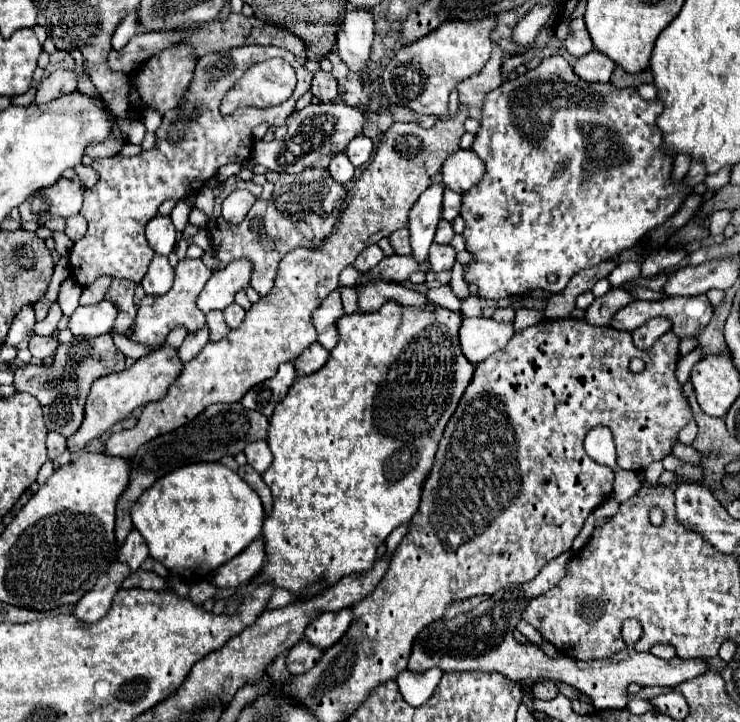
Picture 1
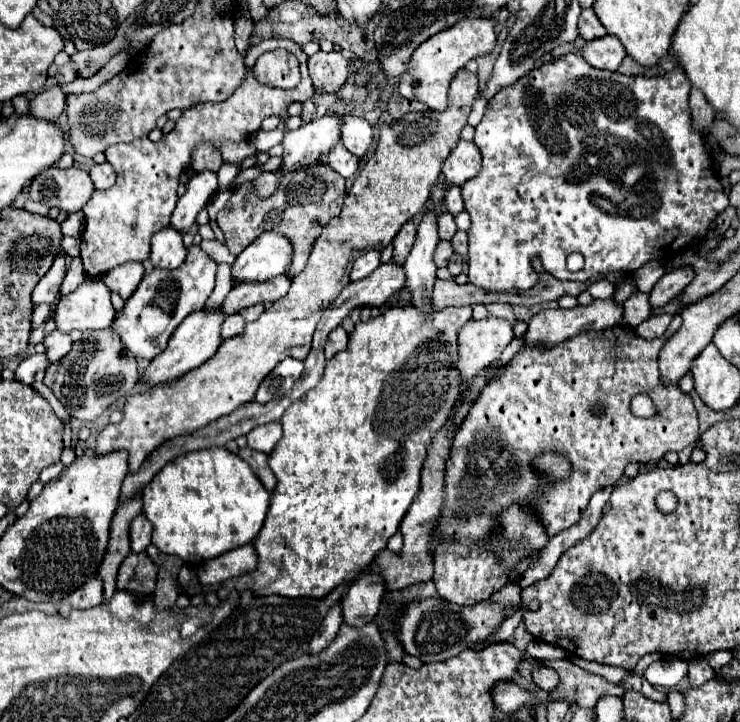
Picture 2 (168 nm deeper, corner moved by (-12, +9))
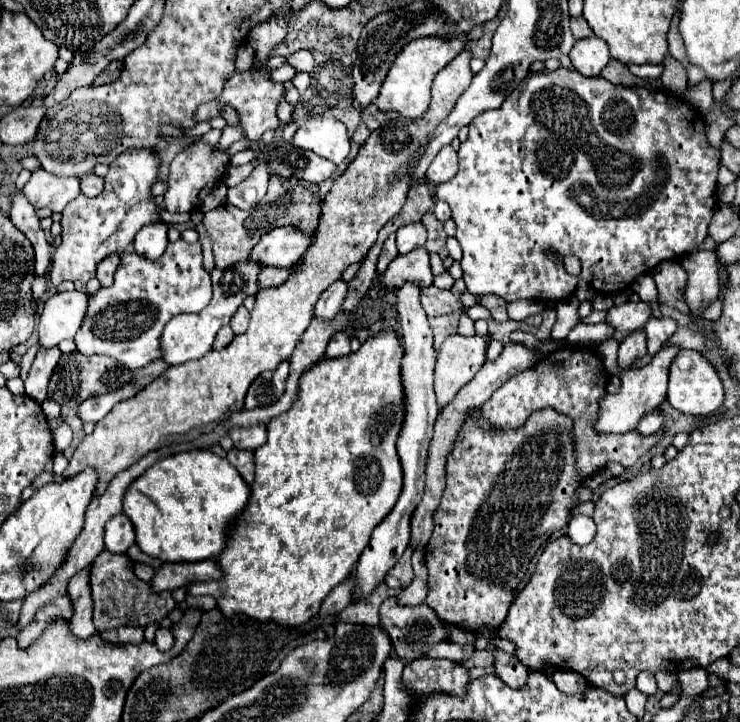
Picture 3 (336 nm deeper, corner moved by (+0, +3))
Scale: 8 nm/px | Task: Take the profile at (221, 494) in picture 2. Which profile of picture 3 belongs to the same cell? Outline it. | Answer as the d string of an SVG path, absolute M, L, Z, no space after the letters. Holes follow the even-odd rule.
M186 450L176 452L160 462L152 464L138 480L130 484L124 494L124 514L134 524L136 544L148 554L162 562L198 562L220 554L226 544L228 524L244 510L250 498L248 484L240 478L238 470L210 450Z

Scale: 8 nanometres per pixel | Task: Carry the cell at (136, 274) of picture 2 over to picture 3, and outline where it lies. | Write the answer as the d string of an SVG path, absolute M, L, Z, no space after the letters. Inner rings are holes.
M110 254L108 258L104 258L104 260L98 264L96 278L100 280L102 286L110 286L110 284L112 284L112 278L114 278L114 272L116 272L118 262L120 262L120 256L118 256L118 254Z

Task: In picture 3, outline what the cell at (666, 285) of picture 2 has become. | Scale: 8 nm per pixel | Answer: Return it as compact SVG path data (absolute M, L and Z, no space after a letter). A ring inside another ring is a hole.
M624 302L620 306L612 306L606 312L606 324L614 330L634 332L638 328L644 328L644 324L650 320L650 308L646 302Z

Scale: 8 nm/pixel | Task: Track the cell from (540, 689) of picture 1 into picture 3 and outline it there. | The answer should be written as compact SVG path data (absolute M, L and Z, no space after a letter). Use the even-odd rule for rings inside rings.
M496 648L494 668L496 668L496 676L510 688L524 688L526 678L528 678L528 668L518 658L504 652L502 648Z

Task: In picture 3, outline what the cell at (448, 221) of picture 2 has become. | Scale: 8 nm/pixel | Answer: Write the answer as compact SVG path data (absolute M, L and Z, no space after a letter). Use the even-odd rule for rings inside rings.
M414 222L410 226L402 226L396 232L396 246L398 246L400 254L408 254L414 248L424 246L424 242L426 242L426 230L424 230L424 226L420 226L420 222Z

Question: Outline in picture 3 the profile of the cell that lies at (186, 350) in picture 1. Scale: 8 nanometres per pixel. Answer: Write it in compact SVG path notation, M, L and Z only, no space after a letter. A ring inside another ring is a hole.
M262 268L262 272L260 272L260 278L258 278L258 282L260 282L260 288L272 288L272 286L280 286L280 284L284 284L284 280L288 280L288 276L290 276L290 272L292 272L294 268Z

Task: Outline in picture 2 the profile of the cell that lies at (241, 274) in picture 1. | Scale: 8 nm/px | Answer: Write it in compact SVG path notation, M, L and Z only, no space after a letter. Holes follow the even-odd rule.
M276 232L260 234L246 250L240 252L232 266L232 280L236 284L244 282L264 282L280 276L288 268L292 246L284 236Z

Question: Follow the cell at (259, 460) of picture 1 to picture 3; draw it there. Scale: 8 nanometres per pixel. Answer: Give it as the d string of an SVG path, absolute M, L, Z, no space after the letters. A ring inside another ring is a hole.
M254 424L254 426L244 426L244 428L232 428L228 430L228 436L232 438L236 448L242 450L256 450L266 442L266 426L264 424Z

